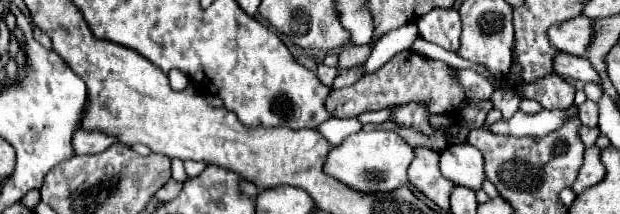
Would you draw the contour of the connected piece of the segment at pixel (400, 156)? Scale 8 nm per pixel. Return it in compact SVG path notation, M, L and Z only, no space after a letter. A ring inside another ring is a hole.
M357 132L341 146L329 152L325 172L361 192L391 192L407 184L407 168L415 158L415 146L409 146L397 132Z

